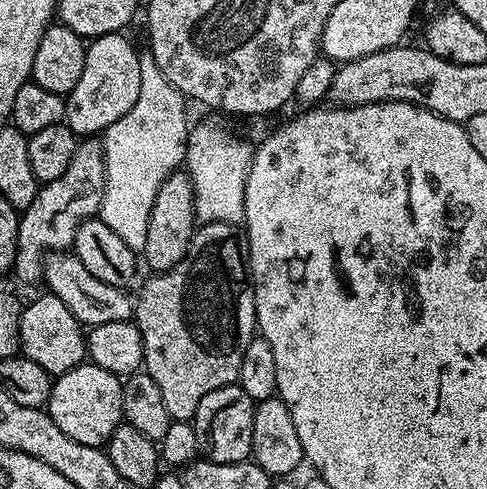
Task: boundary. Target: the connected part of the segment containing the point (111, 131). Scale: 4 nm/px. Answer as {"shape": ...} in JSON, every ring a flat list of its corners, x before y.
{"shape":[[149,51,139,52,140,59,140,95,136,103,132,103,132,111,124,115,124,119,116,119,112,127,108,127,104,134,104,146,106,153,106,186,104,187,104,199,100,210,100,219,128,243,135,251,141,251,144,247,144,239,148,236,148,219,152,215,152,205,156,203,156,195,168,179,168,175,175,172,186,159,186,139,188,136,188,124,186,125,187,98,182,92,160,71,156,59]]}

